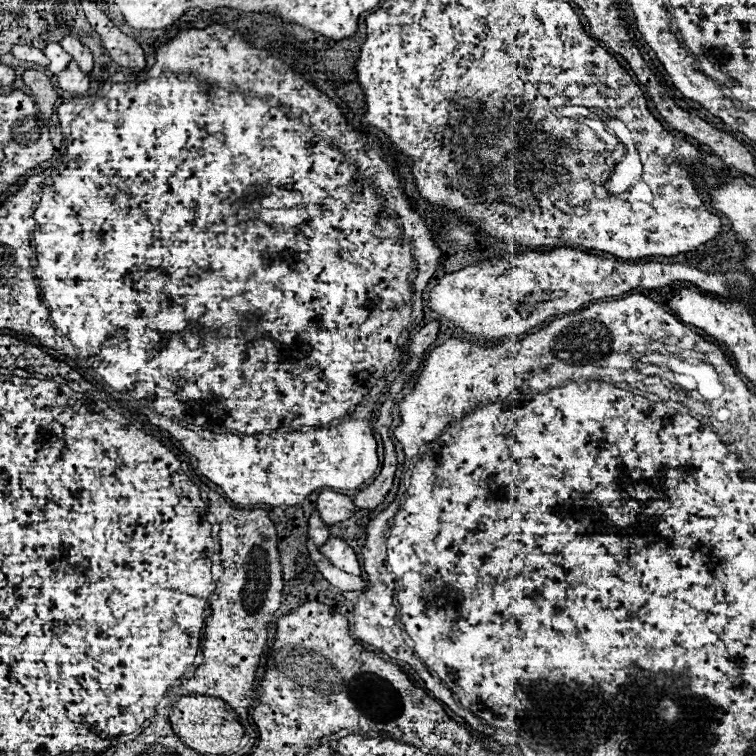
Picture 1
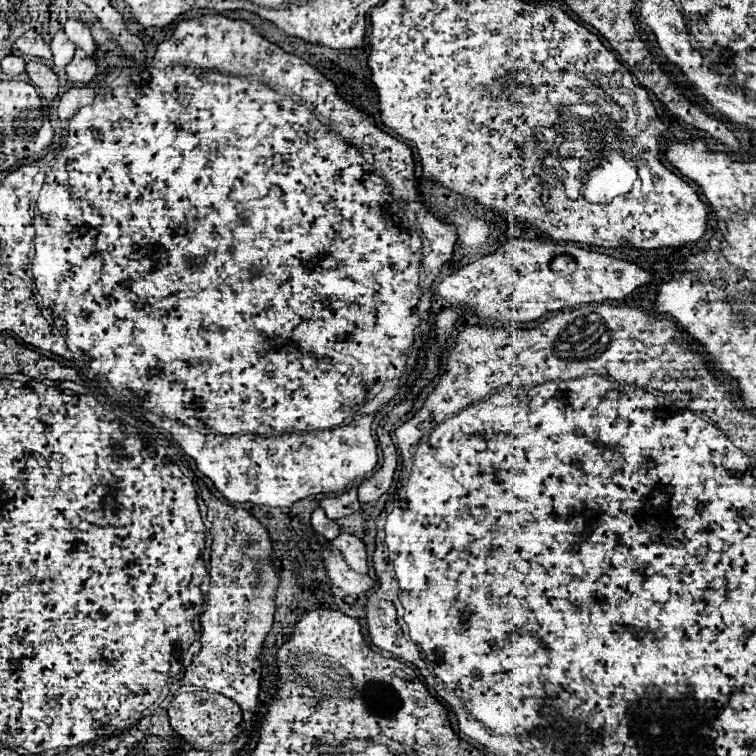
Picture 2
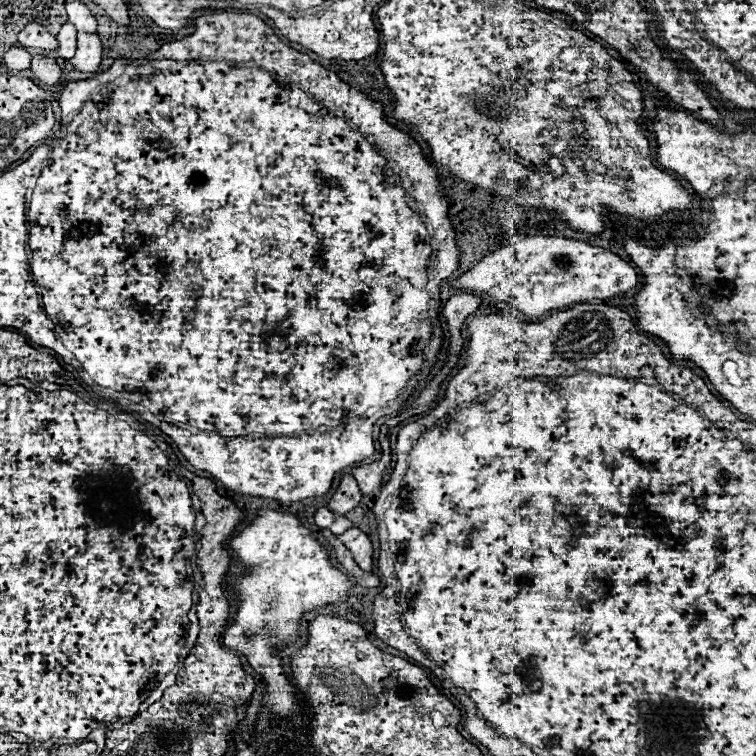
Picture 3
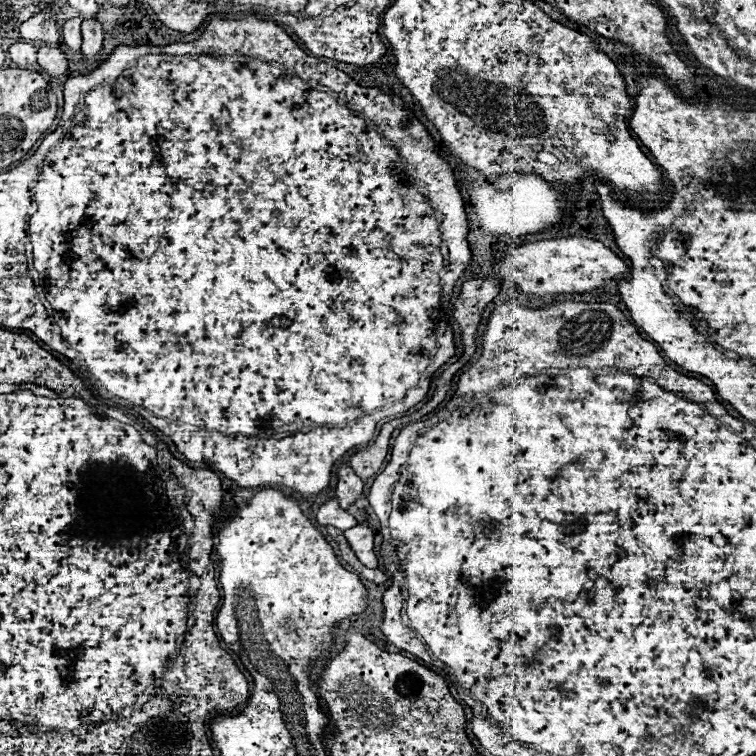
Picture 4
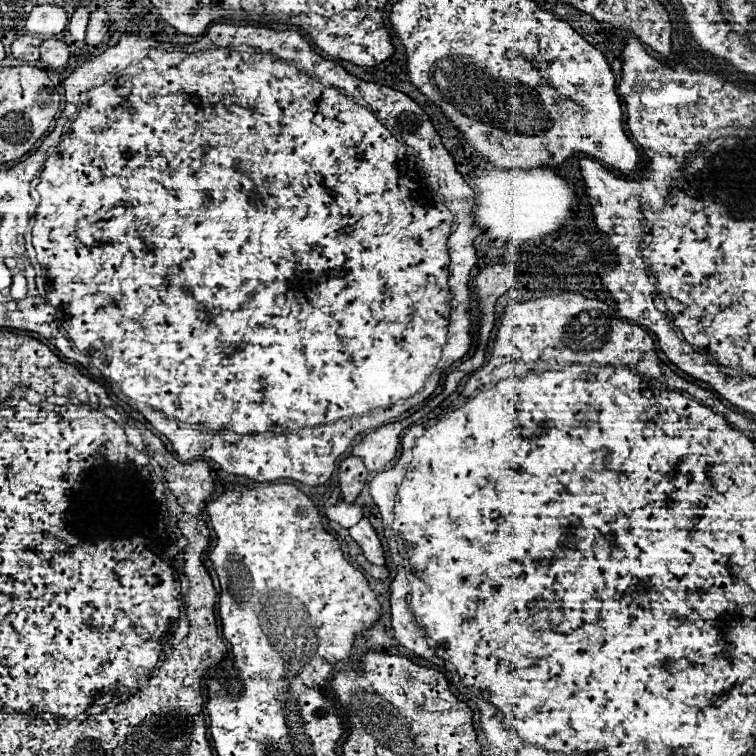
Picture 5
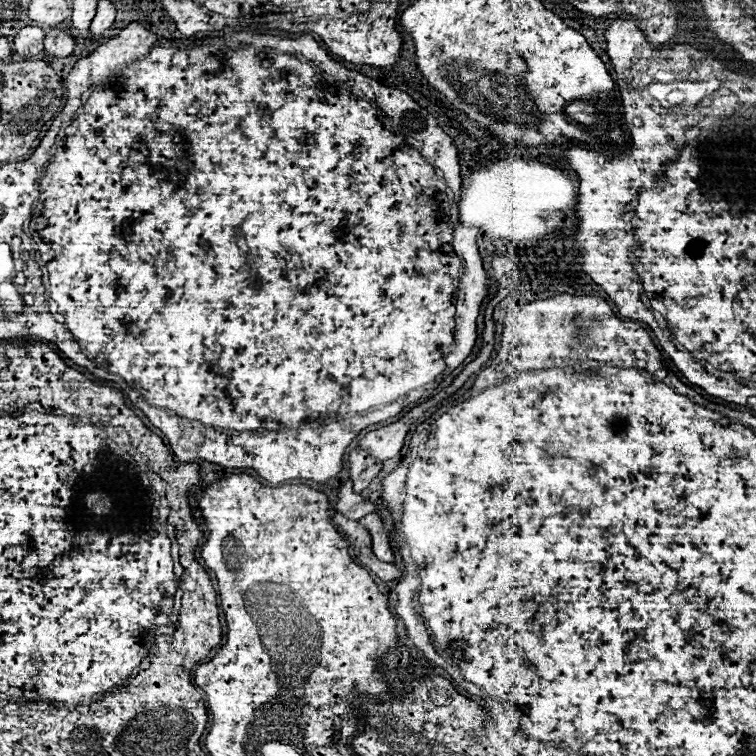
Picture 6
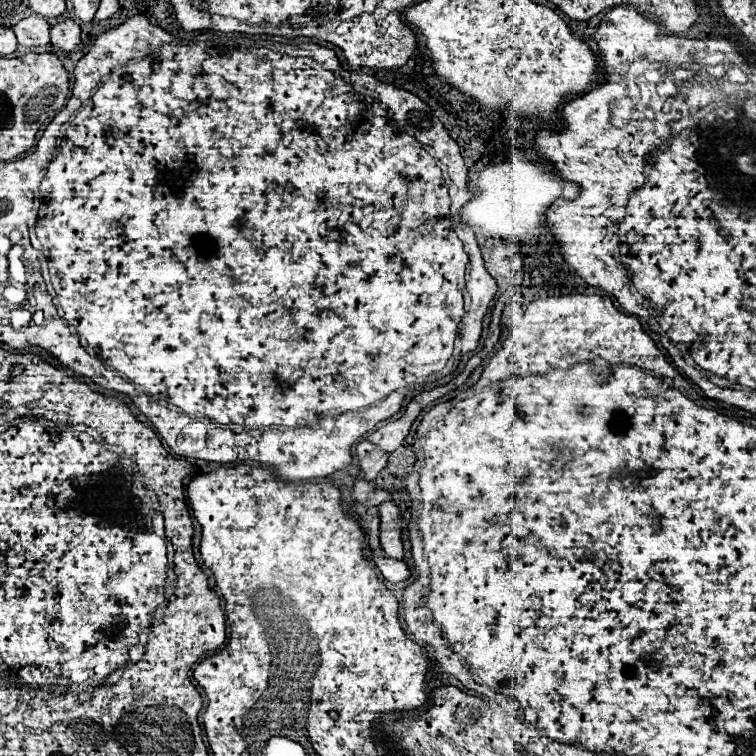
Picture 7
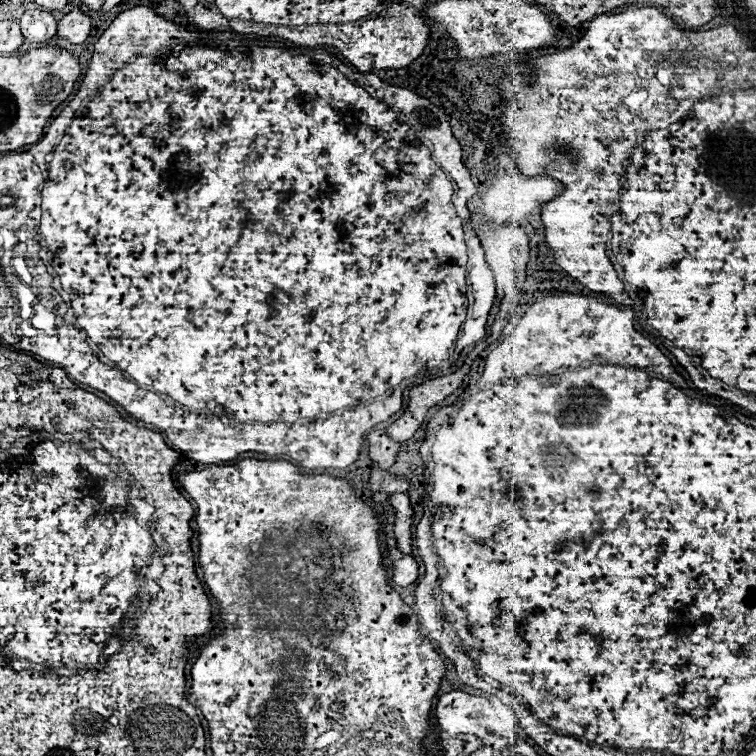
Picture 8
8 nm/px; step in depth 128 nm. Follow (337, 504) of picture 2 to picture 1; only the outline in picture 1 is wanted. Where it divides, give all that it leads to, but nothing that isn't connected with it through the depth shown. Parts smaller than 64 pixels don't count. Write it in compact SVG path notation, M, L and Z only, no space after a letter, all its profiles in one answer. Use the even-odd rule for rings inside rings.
M324 490L318 496L316 510L324 518L324 522L328 526L332 526L332 524L348 520L358 508L356 508L356 504L354 504L354 500L350 496L340 494L340 492L332 492L332 490Z

